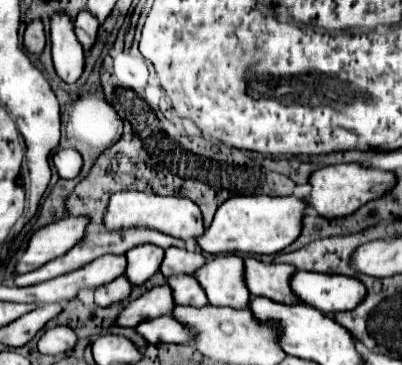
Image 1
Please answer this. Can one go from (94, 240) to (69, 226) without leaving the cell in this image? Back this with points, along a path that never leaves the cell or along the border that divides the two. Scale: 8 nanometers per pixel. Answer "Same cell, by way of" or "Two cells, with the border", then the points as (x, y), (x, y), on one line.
Two cells, with the border (17, 275), (35, 271), (47, 262), (64, 256), (72, 247), (76, 246), (80, 239), (84, 238), (89, 229)

